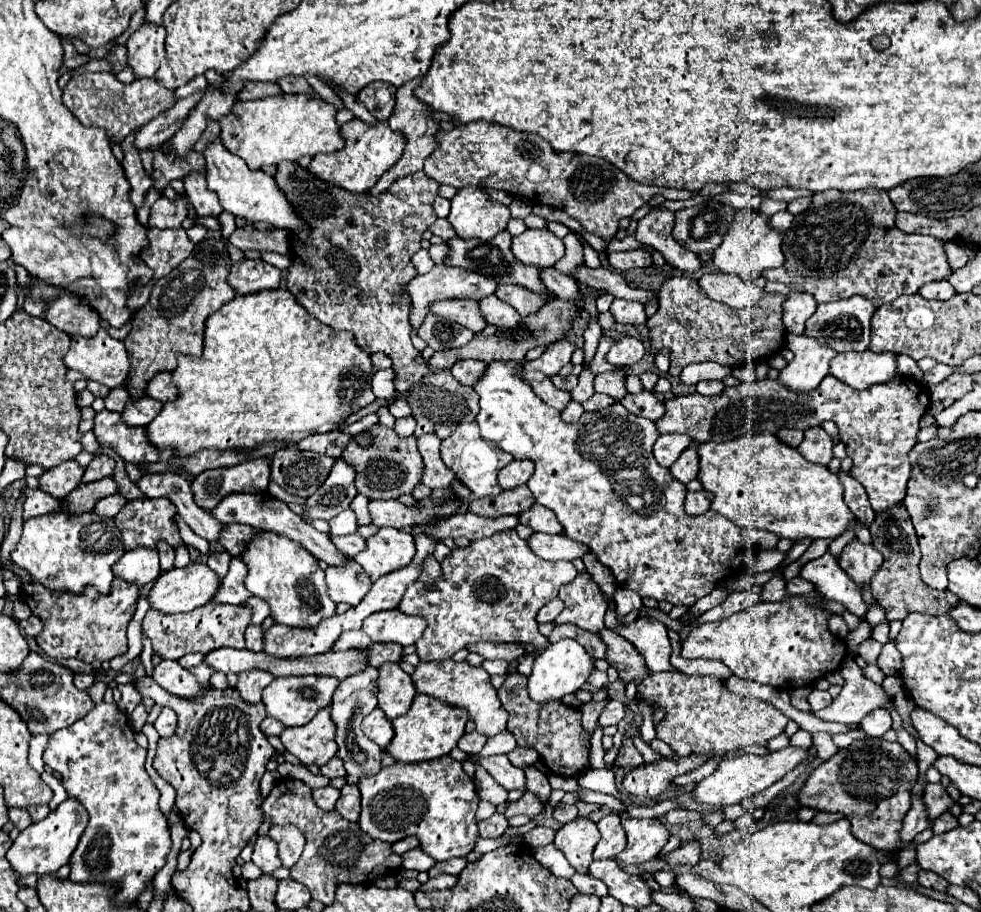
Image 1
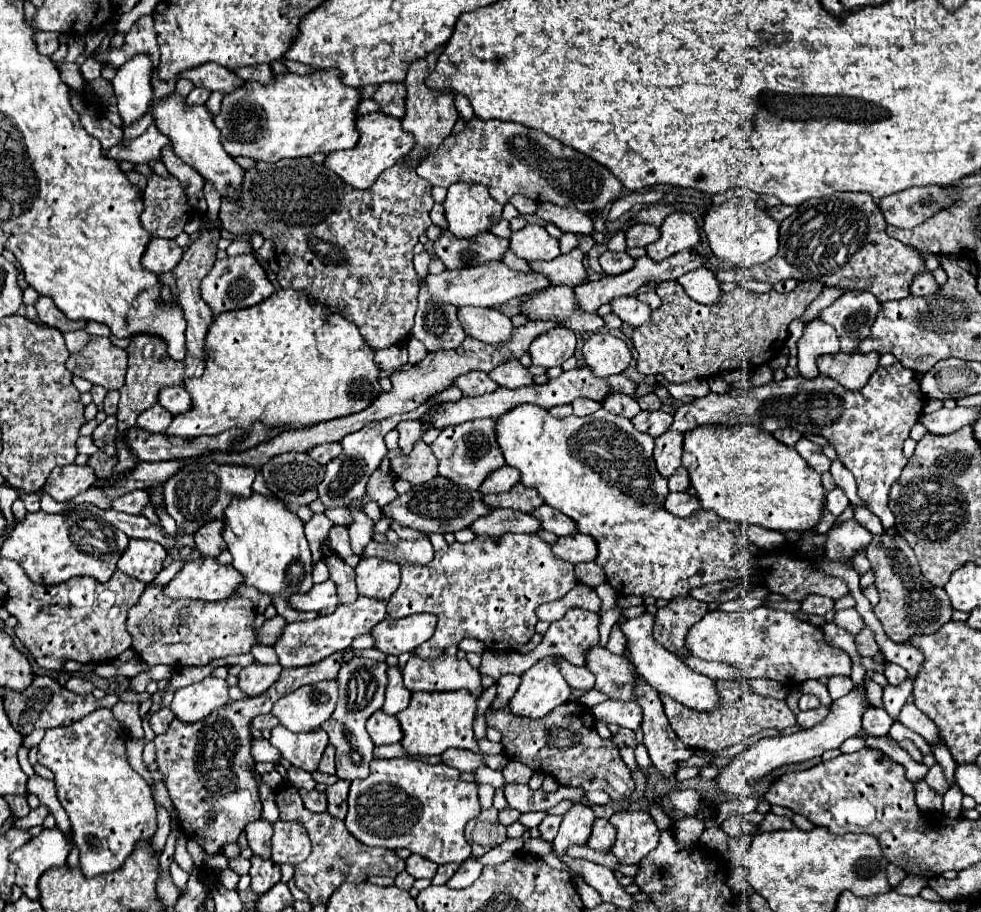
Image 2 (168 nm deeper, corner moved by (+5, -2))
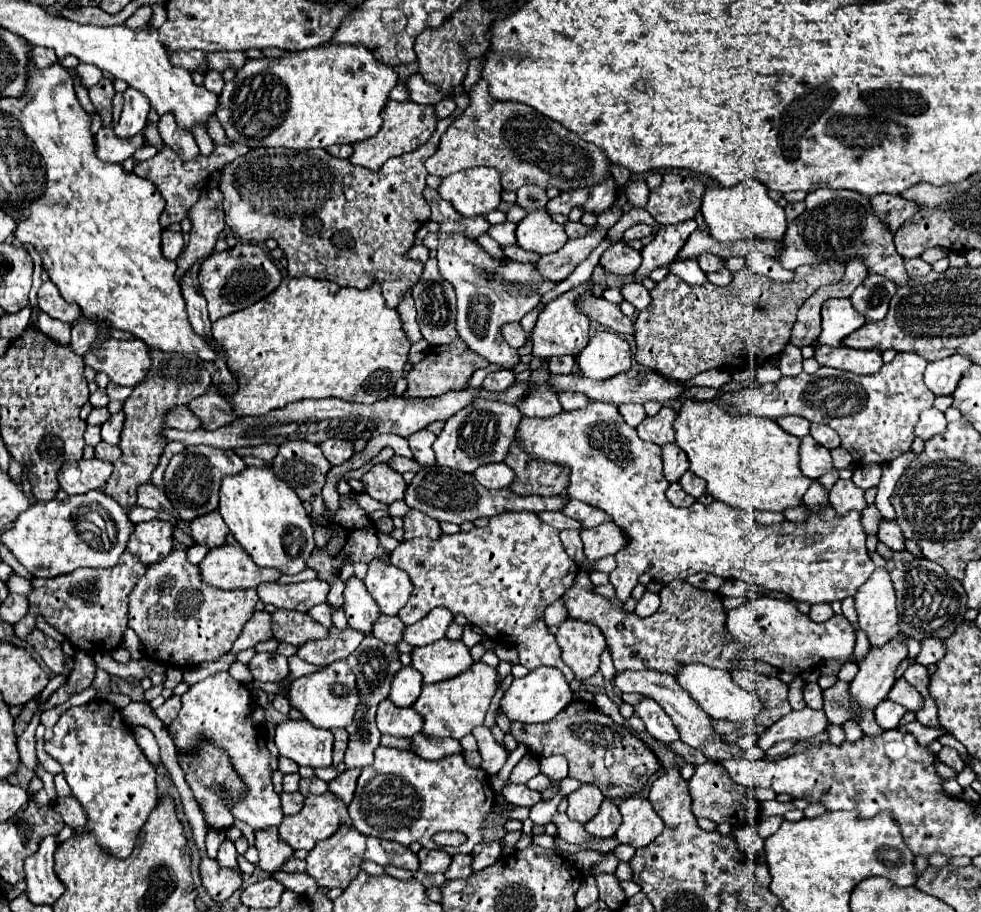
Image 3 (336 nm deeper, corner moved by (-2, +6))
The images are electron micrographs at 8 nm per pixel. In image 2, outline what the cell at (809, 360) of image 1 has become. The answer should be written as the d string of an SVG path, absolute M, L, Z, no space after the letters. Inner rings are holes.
M815 318L811 320L805 330L803 336L797 342L797 370L803 378L815 378L819 374L815 362L817 356L821 354L837 354L841 352L839 346L839 334L833 330L833 326L829 326L827 322Z

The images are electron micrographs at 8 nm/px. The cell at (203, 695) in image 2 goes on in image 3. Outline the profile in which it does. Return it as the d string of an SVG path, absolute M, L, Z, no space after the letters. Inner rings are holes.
M216 672L206 680L190 686L186 694L182 694L182 710L176 720L168 726L172 740L176 740L178 750L192 750L196 738L204 736L214 740L220 748L224 748L230 756L230 762L238 776L248 786L248 794L232 806L232 814L252 826L254 830L280 826L284 818L280 796L272 788L272 772L278 770L278 758L274 758L266 748L266 734L262 728L252 724L252 696L246 684L234 680L228 672Z

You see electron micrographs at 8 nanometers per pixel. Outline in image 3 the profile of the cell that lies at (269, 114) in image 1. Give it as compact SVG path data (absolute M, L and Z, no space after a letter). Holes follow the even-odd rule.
M330 44L328 48L310 48L304 52L288 52L284 58L262 58L262 60L248 60L244 64L244 68L240 72L236 72L236 78L232 82L228 82L224 86L224 90L218 96L218 108L216 108L216 118L220 120L222 128L226 130L226 136L232 142L242 142L250 148L294 148L294 150L306 150L306 148L328 148L332 144L354 144L360 142L364 138L370 138L378 132L382 118L380 112L388 100L388 92L396 86L398 82L398 74L394 72L394 68L380 64L370 50L362 48L362 46L350 46L350 44Z

